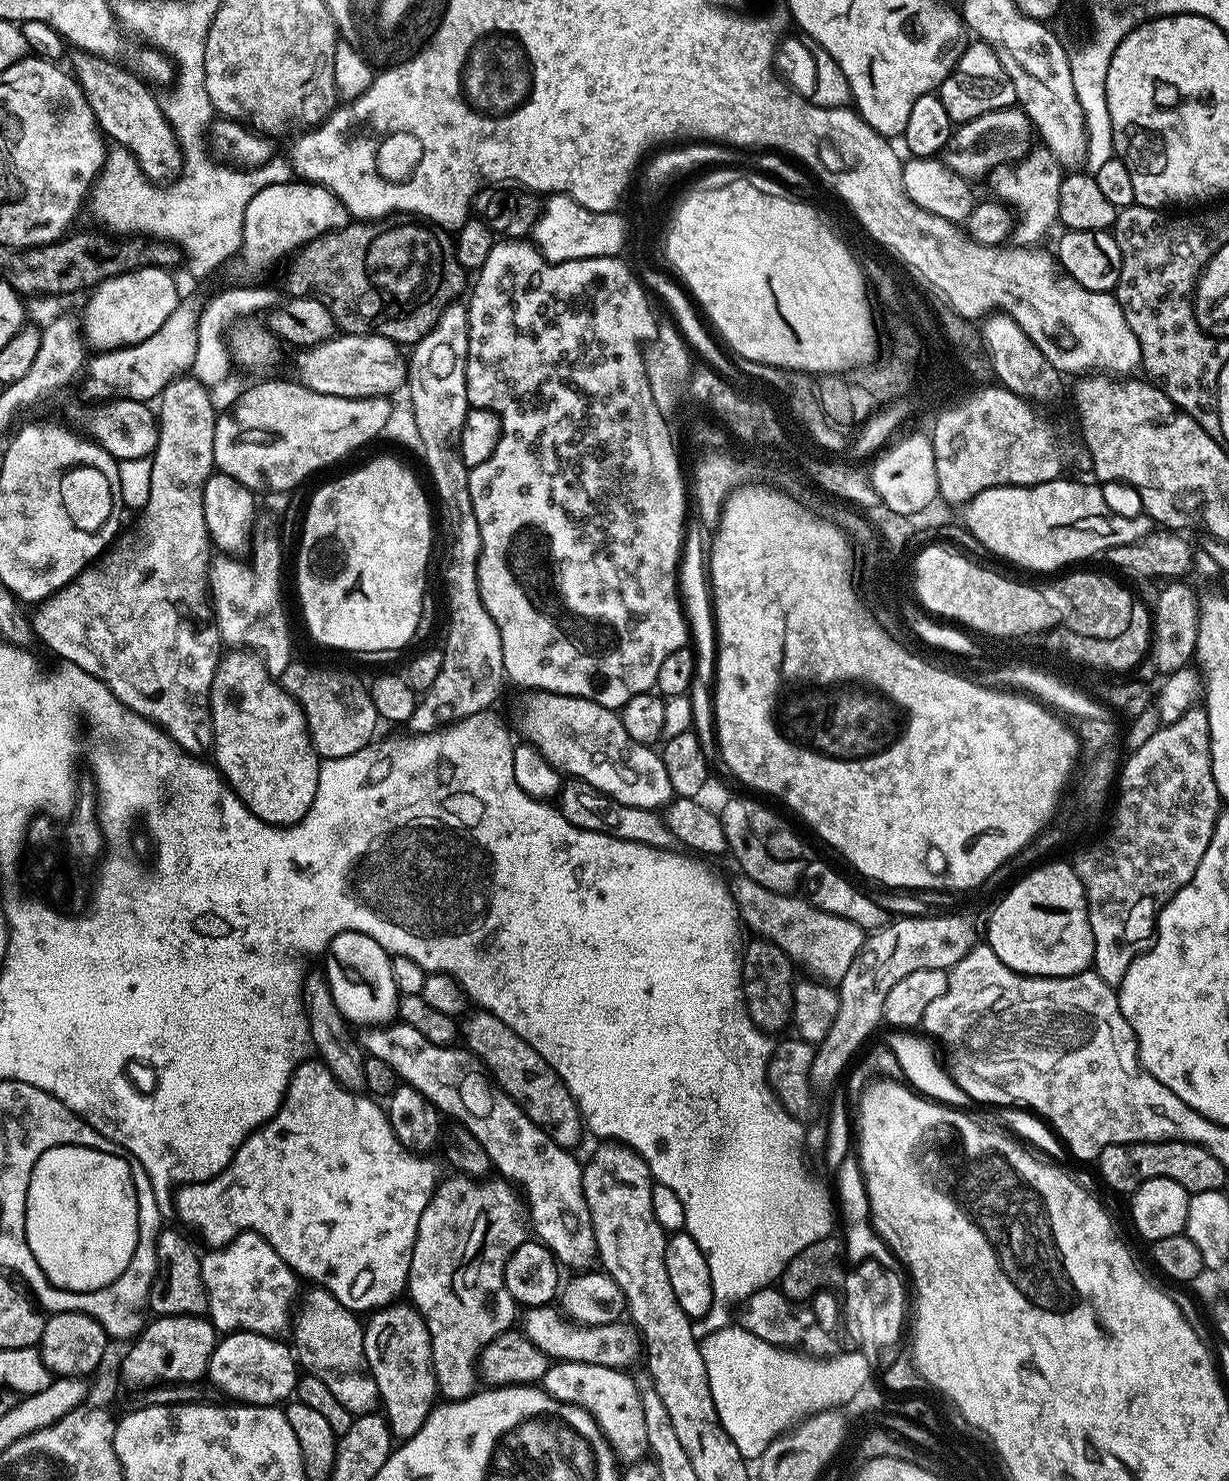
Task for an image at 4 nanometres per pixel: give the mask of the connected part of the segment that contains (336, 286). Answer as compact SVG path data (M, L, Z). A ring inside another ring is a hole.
M351 222L344 229L326 231L314 237L304 247L297 248L287 261L283 291L289 297L311 296L322 302L322 306L330 310L332 320L341 333L349 336L381 336L398 346L414 346L438 322L445 308L459 301L456 299L460 295L465 295L470 276L459 264L455 247L448 245L447 248L440 241L441 233L431 223L398 223L402 224L380 228L384 226L376 222Z

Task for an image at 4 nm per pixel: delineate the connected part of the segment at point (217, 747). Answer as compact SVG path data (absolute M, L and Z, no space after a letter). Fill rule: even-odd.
M246 652L225 655L211 681L208 703L214 726L214 764L219 775L262 822L296 824L314 802L322 763L308 737L304 711L277 683L265 661Z

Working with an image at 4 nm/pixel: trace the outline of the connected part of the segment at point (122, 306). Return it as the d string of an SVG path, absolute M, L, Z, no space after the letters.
M139 268L118 274L91 289L86 312L82 315L82 331L87 343L93 349L100 344L123 348L126 344L137 344L150 338L150 334L160 329L182 303L172 275L167 268Z

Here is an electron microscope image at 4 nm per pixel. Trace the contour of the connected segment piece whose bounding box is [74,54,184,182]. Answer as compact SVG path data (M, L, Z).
M80 54L76 60L76 70L74 76L79 81L80 88L84 91L86 101L89 102L96 115L100 131L107 137L113 145L127 150L138 162L138 166L144 171L144 175L153 182L172 182L177 179L183 172L183 150L176 140L175 130L172 129L170 122L163 116L159 108L158 96L145 81L141 80L133 71L123 68L122 65L116 64L115 59L94 56L91 54Z

